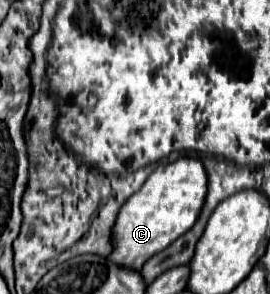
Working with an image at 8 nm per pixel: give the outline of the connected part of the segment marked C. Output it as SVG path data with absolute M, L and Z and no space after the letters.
M180 158L172 164L158 166L148 176L144 186L136 194L132 194L118 212L118 218L110 232L110 262L138 272L148 258L162 252L166 246L170 246L170 242L188 232L202 210L206 198L206 184L206 170L196 158Z

